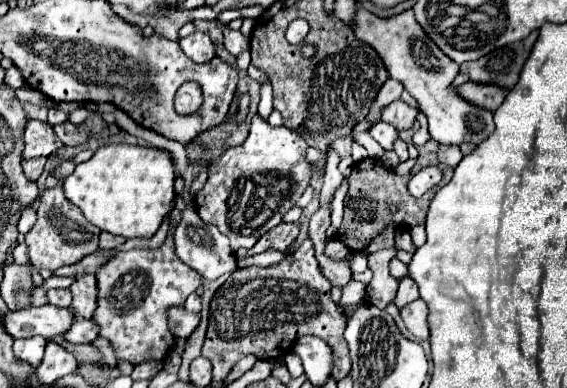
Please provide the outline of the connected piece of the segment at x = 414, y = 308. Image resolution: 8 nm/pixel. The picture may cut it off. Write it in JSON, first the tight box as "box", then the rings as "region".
{"box":[400,300,430,340],"region":[[[414,300],[412,304],[408,304],[404,310],[400,310],[404,326],[408,328],[408,332],[412,332],[418,340],[428,340],[430,332],[428,332],[428,324],[426,324],[426,316],[428,316],[428,308],[424,304],[424,300]]]}

